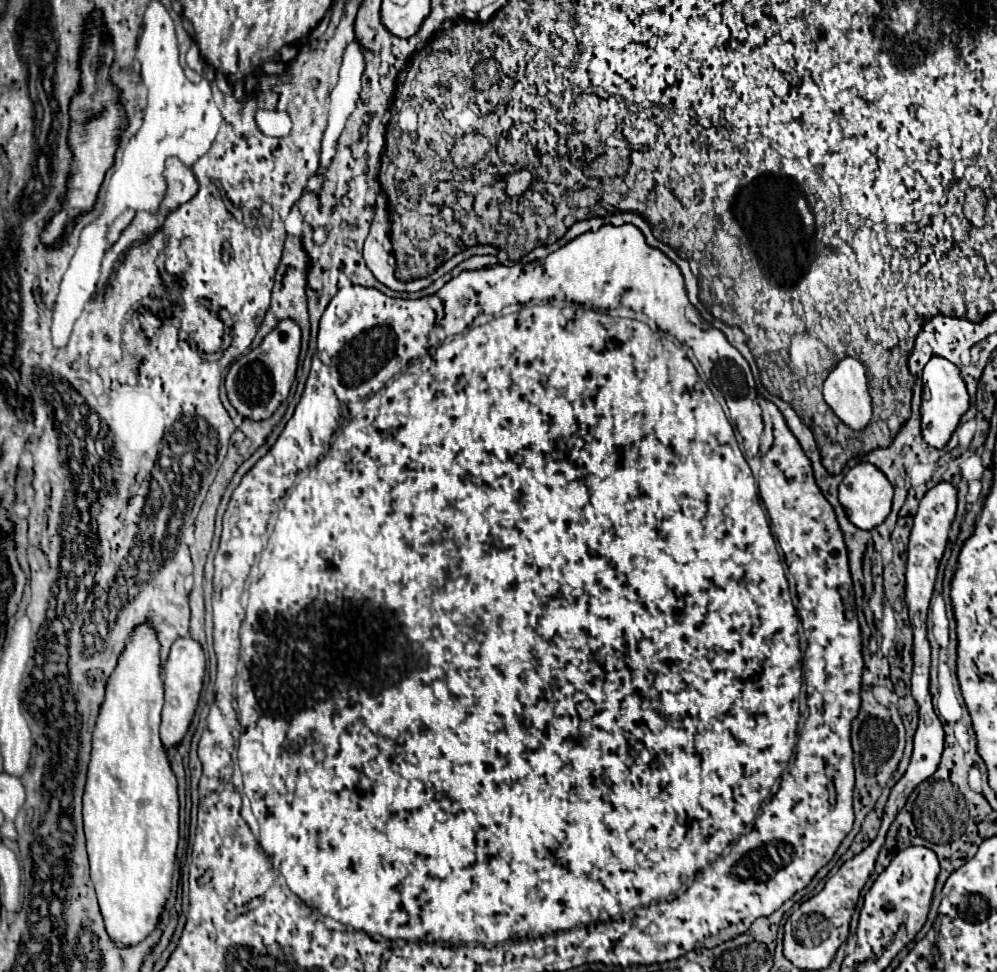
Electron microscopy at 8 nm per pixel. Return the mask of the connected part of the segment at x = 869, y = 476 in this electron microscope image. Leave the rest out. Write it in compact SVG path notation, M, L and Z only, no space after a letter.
M861 462L861 464L853 466L845 474L843 482L839 484L839 502L845 508L847 518L857 528L863 528L863 530L875 528L877 524L881 524L887 518L887 514L891 512L891 500L893 500L891 482L887 480L887 476L877 466L873 466L869 462Z

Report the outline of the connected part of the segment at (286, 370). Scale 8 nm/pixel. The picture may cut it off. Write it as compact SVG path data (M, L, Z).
M287 318L281 320L255 350L243 354L229 366L225 388L231 404L237 408L241 416L265 420L277 410L277 406L287 398L289 388L295 380L299 348L301 348L301 330L293 320Z

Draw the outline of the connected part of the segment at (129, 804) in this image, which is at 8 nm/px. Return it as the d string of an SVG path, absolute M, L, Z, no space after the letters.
M147 624L137 626L107 684L105 704L101 706L93 732L93 752L83 796L83 820L87 854L91 862L91 880L97 892L105 930L117 948L137 946L155 930L171 894L175 868L179 840L179 798L177 780L159 738L163 708L163 676L159 664L159 644L155 632Z

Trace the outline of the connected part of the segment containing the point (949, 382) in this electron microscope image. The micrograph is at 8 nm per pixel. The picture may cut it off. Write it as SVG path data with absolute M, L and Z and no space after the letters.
M933 356L927 366L923 368L923 404L921 404L921 430L923 438L933 448L943 448L953 430L957 428L961 416L969 408L969 394L965 388L965 382L961 378L961 372L955 364L951 364L945 358Z

